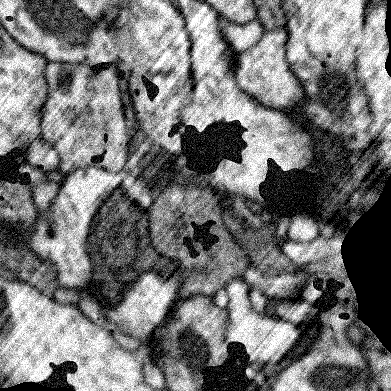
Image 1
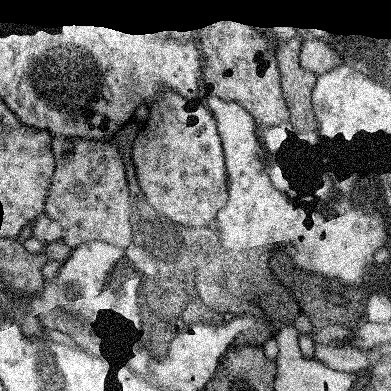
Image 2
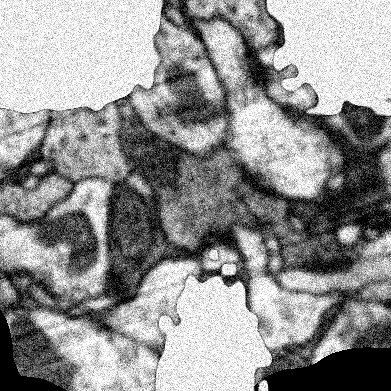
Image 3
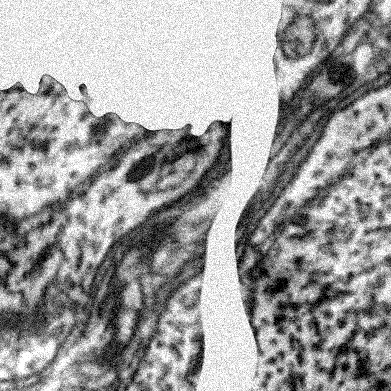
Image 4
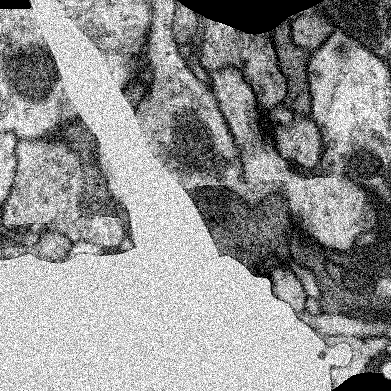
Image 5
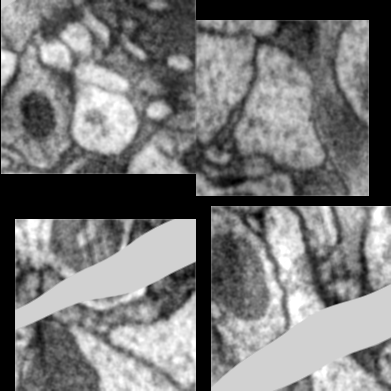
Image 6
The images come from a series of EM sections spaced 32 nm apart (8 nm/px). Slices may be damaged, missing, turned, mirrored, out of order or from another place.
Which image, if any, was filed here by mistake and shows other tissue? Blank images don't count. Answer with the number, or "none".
4

